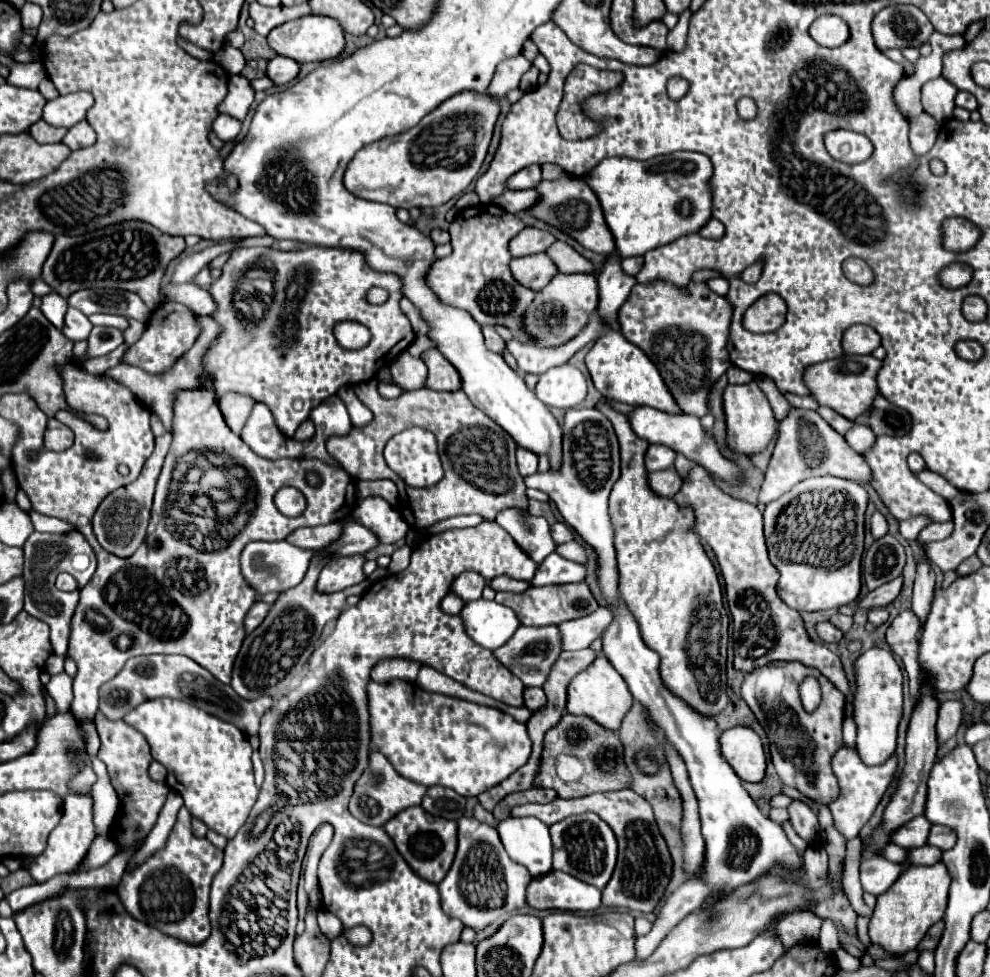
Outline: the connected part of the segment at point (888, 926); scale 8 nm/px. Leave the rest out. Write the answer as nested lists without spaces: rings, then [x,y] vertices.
[[[942,863],[932,867],[918,867],[912,865],[904,869],[898,881],[882,895],[878,895],[874,915],[870,919],[870,939],[872,943],[880,945],[890,955],[904,955],[918,947],[926,931],[944,917],[946,903],[948,903],[948,887],[950,875]]]

